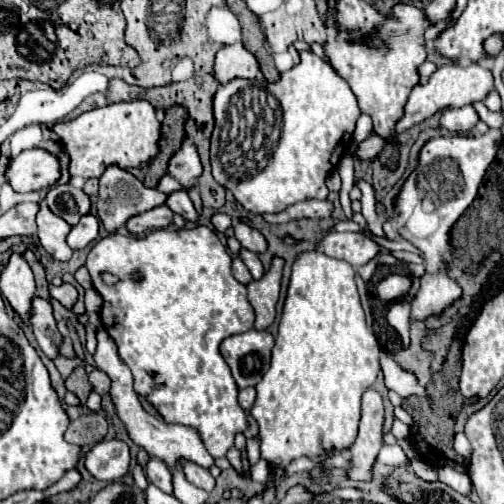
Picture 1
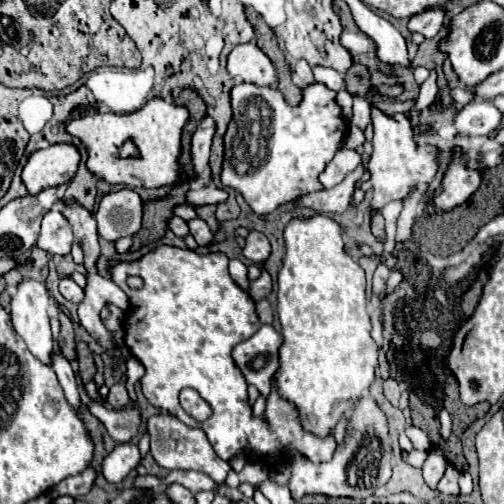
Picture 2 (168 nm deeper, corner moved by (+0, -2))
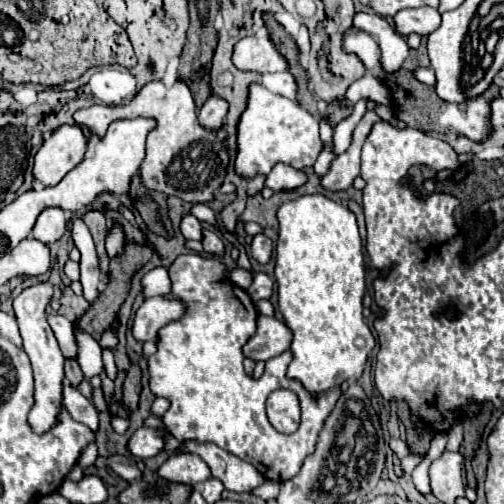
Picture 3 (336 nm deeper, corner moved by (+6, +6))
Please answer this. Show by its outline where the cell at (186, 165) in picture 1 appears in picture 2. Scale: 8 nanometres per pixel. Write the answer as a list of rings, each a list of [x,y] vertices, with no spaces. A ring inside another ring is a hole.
[[[207,116],[199,126],[197,130],[193,132],[193,138],[191,138],[191,164],[193,164],[193,170],[195,170],[195,176],[199,178],[199,182],[203,184],[209,184],[209,150],[211,150],[211,138],[215,134],[215,124],[213,124],[213,118]]]

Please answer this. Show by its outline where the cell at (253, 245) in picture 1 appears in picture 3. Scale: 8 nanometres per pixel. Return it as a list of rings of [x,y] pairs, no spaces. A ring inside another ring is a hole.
[[[257,234],[251,242],[251,254],[259,264],[267,264],[271,260],[271,252],[273,252],[273,244],[265,234]]]

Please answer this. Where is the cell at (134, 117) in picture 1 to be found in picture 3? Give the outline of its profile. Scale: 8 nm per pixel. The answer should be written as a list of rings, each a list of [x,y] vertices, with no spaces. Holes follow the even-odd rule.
[[[159,80],[149,82],[143,86],[143,90],[139,90],[139,94],[129,104],[125,106],[95,104],[91,108],[75,112],[75,122],[103,136],[113,120],[137,116],[153,116],[157,120],[157,128],[147,136],[147,156],[141,166],[143,184],[149,190],[157,190],[167,196],[179,196],[181,200],[191,204],[211,202],[219,192],[221,184],[225,182],[225,174],[229,168],[229,148],[223,130],[209,130],[197,122],[197,106],[189,86],[183,80],[177,80],[171,88],[167,88]]]

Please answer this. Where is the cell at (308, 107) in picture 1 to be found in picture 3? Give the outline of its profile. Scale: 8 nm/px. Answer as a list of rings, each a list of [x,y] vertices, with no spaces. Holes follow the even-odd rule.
[[[251,84],[249,88],[249,104],[239,120],[237,146],[239,152],[235,160],[235,170],[245,178],[257,174],[267,176],[277,162],[291,164],[293,168],[313,166],[319,152],[323,150],[323,142],[319,138],[319,122],[297,102],[277,96],[261,84]]]

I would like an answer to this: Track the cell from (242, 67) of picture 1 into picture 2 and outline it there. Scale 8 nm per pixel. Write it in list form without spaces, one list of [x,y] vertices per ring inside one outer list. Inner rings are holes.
[[[239,44],[227,58],[227,72],[237,82],[251,82],[257,86],[269,86],[275,78],[275,66],[255,44]]]

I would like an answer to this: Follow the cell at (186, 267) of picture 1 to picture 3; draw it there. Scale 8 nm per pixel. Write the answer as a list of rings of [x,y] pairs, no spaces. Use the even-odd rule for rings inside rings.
[[[183,254],[169,268],[173,290],[171,290],[171,294],[167,294],[167,298],[181,298],[189,306],[189,310],[181,320],[175,320],[159,330],[157,352],[149,358],[149,374],[151,374],[149,386],[155,396],[163,396],[171,402],[171,408],[163,416],[163,424],[179,442],[189,442],[189,440],[213,442],[219,448],[253,464],[267,480],[285,482],[285,480],[291,480],[301,470],[305,456],[309,456],[315,450],[315,442],[321,432],[321,424],[333,410],[333,406],[341,394],[341,388],[335,386],[335,388],[329,388],[329,390],[313,396],[311,392],[307,392],[303,388],[303,384],[299,380],[287,378],[285,376],[287,366],[293,358],[293,354],[289,350],[266,361],[263,375],[259,380],[249,376],[243,368],[243,346],[255,334],[257,308],[255,308],[255,304],[251,306],[251,298],[245,290],[237,288],[235,284],[221,282],[223,272],[225,272],[225,264],[221,260],[203,258],[199,254]],[[277,388],[289,388],[301,400],[301,426],[291,436],[277,432],[265,414],[267,396]]]

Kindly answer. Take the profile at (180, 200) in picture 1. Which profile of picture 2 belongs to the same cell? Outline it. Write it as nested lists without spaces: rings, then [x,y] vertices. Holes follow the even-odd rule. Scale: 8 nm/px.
[[[197,216],[197,218],[191,218],[191,220],[187,222],[187,226],[189,226],[189,232],[193,234],[193,238],[197,240],[197,244],[209,244],[209,242],[211,242],[213,232],[211,232],[209,226],[205,224],[205,220],[201,220],[201,218]]]

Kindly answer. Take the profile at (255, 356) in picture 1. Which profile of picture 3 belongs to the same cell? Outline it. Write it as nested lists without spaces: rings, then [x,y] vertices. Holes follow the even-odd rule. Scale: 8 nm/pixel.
[[[259,316],[257,318],[257,334],[245,344],[243,352],[245,356],[259,360],[269,360],[273,356],[283,354],[289,350],[293,340],[293,334],[289,326],[277,318],[271,316]]]

